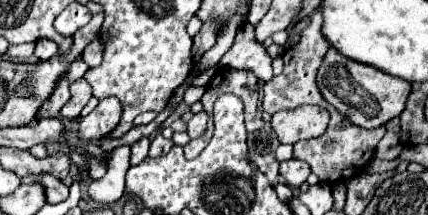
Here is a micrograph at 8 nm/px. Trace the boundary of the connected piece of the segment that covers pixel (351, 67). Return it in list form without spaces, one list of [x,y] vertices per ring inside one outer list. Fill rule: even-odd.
[[[330,49],[320,65],[318,87],[320,87],[322,97],[330,105],[334,105],[354,125],[364,127],[364,129],[376,129],[380,125],[386,125],[390,119],[400,117],[412,89],[408,81],[402,81],[400,77],[390,77],[382,73],[380,69],[346,59],[336,49]]]

